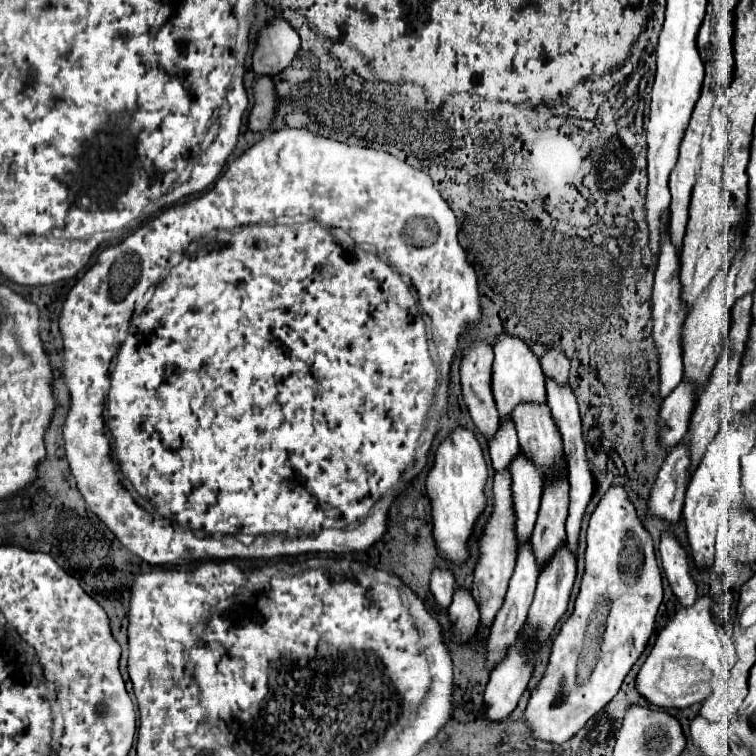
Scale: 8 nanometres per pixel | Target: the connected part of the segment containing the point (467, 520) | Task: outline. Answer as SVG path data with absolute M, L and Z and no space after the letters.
M455 427L437 447L433 467L427 475L427 495L433 507L433 537L437 549L453 563L467 559L467 539L473 531L473 523L485 509L485 487L487 465L483 451L471 431L465 427Z

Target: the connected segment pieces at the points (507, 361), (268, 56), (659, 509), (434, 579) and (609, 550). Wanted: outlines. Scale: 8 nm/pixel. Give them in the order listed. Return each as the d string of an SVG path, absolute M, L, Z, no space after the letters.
M511 333L497 335L493 353L495 359L493 359L491 385L493 385L493 397L497 403L497 411L501 413L501 419L511 417L513 407L521 401L545 401L545 375L541 371L537 355L529 349L529 345L525 345L521 337Z
M275 19L259 33L257 49L253 53L255 75L275 77L293 65L301 51L301 39L285 19Z
M685 439L683 443L675 445L669 451L657 475L653 493L649 497L649 509L655 517L661 517L669 523L679 519L689 475L691 475L691 459L689 459L689 445Z
M445 567L433 569L433 573L431 573L431 593L433 593L435 601L445 609L451 603L453 587L455 587L455 579L453 579L453 573L449 569L445 569Z
M611 485L607 493L597 503L589 527L587 527L587 549L585 549L585 573L581 579L581 589L575 599L575 607L571 617L561 625L559 635L551 645L549 665L543 673L543 679L531 691L529 705L525 709L525 719L533 731L533 737L565 743L573 737L597 711L601 711L619 691L625 675L631 665L643 653L655 623L657 609L661 605L663 589L661 589L661 571L655 559L653 539L643 527L629 495L623 487Z

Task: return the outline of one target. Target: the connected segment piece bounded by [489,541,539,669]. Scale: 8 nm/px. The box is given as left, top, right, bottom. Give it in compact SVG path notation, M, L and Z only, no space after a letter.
M523 541L517 549L517 565L513 571L513 577L509 581L509 589L505 595L505 603L499 609L493 627L491 627L491 637L489 637L489 669L495 667L495 663L505 655L505 651L515 643L515 637L519 633L519 629L525 623L529 605L533 601L533 593L535 593L535 583L537 583L537 575L539 575L539 567L537 567L537 557L533 553L533 547L529 541Z

